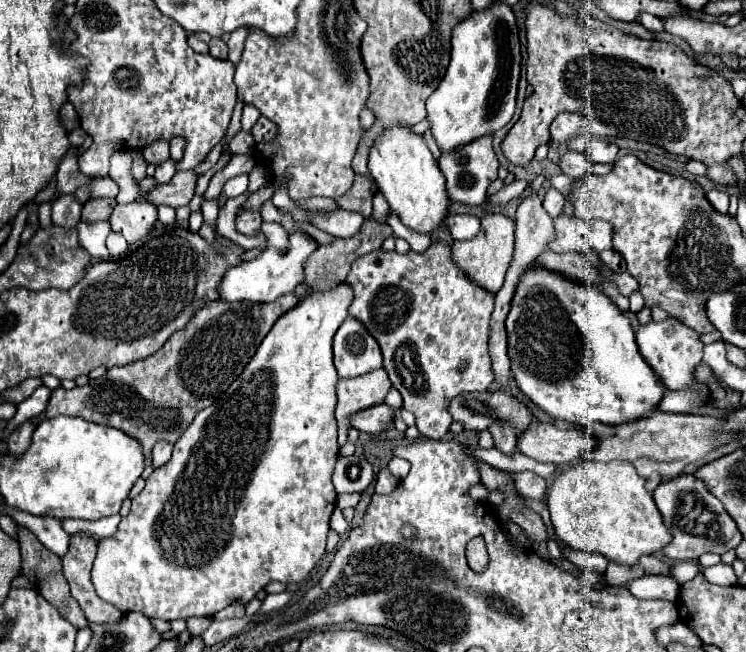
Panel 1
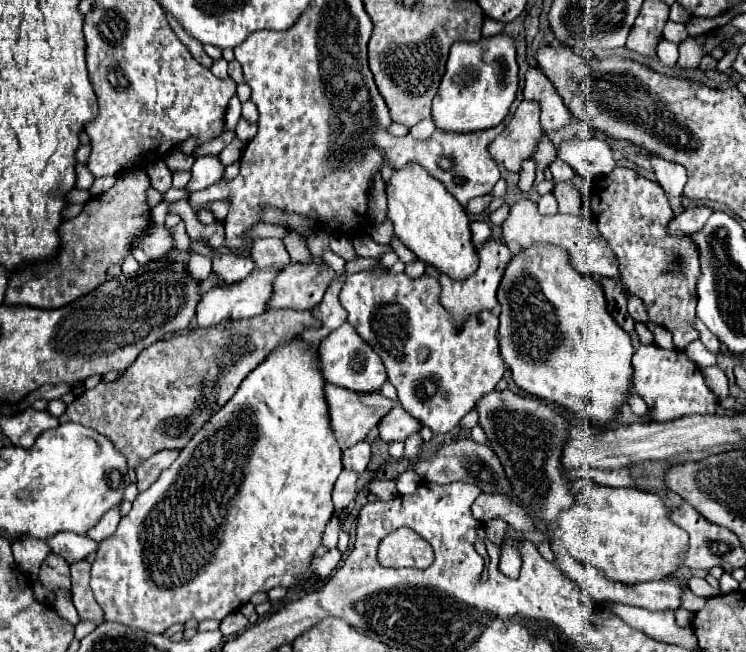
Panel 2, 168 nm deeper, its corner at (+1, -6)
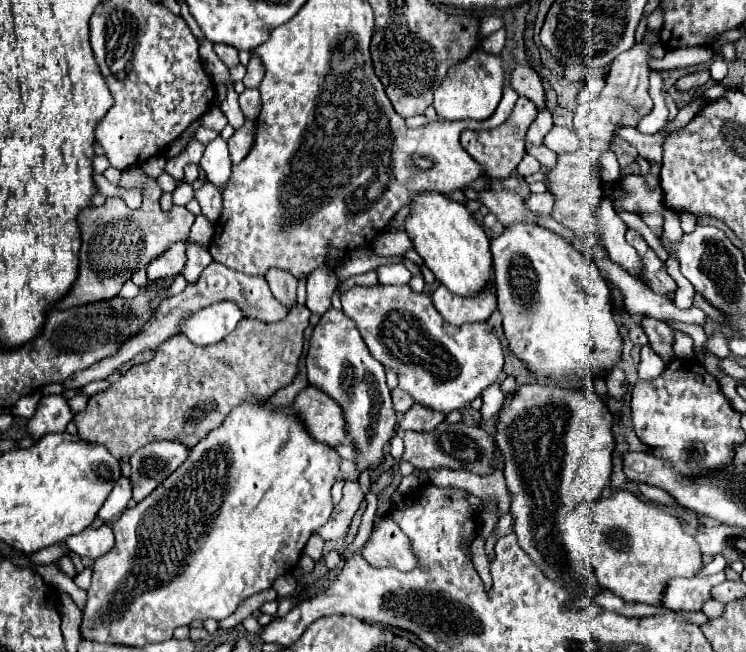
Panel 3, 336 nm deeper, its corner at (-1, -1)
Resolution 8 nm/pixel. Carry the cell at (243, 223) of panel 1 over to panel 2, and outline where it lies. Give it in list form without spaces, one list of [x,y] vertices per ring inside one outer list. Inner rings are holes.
[[[256,238],[252,244],[252,260],[258,268],[266,266],[286,266],[290,262],[290,254],[284,248],[282,240],[276,238]]]

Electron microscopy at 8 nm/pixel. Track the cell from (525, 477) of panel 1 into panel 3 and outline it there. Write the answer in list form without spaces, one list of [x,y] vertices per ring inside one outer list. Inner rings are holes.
[[[724,571],[708,577],[674,578],[664,593],[664,607],[672,611],[702,611],[706,599],[712,599],[712,587],[724,579]]]

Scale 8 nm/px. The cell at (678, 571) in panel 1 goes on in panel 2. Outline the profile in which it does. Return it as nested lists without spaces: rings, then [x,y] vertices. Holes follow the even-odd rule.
[[[692,576],[692,578],[688,580],[688,586],[690,586],[690,590],[694,590],[694,594],[704,596],[704,598],[708,598],[710,594],[720,594],[720,592],[714,590],[704,578],[698,578],[698,576]]]

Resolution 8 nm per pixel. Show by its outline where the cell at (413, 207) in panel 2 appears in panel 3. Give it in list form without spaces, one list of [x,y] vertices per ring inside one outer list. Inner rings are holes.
[[[418,193],[410,201],[412,215],[406,219],[406,233],[410,233],[418,255],[436,279],[460,297],[478,297],[488,283],[492,283],[492,253],[490,239],[474,221],[468,209],[450,201],[442,193]]]

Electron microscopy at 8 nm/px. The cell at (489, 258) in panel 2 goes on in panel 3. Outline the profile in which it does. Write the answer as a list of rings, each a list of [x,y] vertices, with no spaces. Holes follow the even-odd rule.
[[[440,285],[432,293],[432,303],[438,309],[438,313],[444,317],[444,321],[454,327],[460,327],[464,323],[486,321],[496,311],[494,287],[488,287],[478,299],[464,299],[448,293],[448,289]]]

